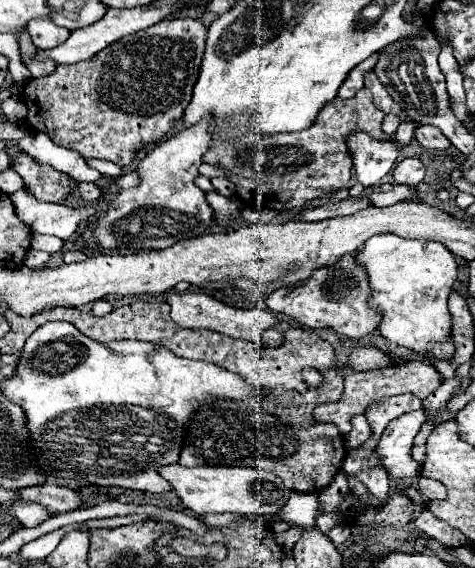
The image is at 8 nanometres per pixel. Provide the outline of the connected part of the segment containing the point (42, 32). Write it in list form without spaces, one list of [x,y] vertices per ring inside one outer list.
[[[30,20],[26,30],[32,38],[32,44],[40,50],[48,50],[58,44],[64,44],[70,36],[70,32],[66,28],[56,26],[52,20]]]

